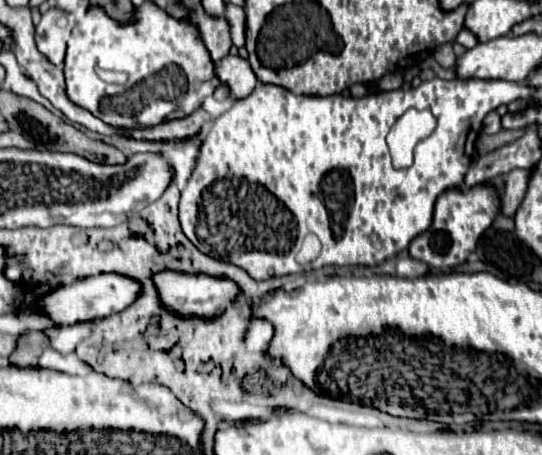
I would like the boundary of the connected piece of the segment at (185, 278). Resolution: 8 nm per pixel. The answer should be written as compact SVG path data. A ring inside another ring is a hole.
M159 271L153 275L153 283L157 287L157 297L161 301L161 307L183 319L189 319L189 317L215 319L239 295L239 287L231 279L201 275L201 273L189 275L183 271Z

